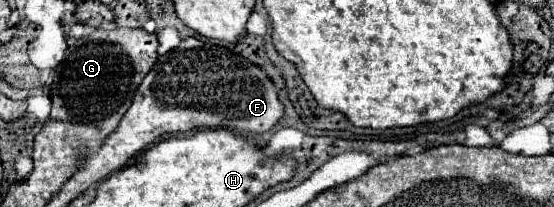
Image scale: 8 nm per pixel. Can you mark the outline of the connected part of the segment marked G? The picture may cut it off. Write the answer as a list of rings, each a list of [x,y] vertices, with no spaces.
[[[96,29],[80,41],[70,41],[62,63],[56,67],[52,81],[52,113],[50,119],[92,125],[100,133],[100,141],[116,129],[132,99],[128,99],[152,69],[158,55],[156,33],[142,29]]]

